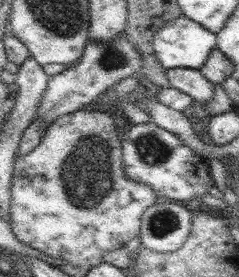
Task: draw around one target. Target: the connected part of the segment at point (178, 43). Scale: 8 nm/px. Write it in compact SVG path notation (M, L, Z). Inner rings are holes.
M187 16L167 21L153 37L153 48L166 69L200 69L215 49L217 34Z

